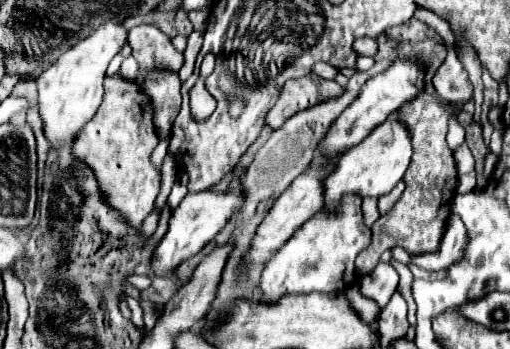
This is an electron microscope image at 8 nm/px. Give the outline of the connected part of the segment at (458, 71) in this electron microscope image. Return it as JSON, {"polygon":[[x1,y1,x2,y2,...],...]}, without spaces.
{"polygon":[[453,48,448,50,447,57,437,70,432,82,439,98,449,102,451,106,457,106,459,102,467,102,473,94,468,73]]}

